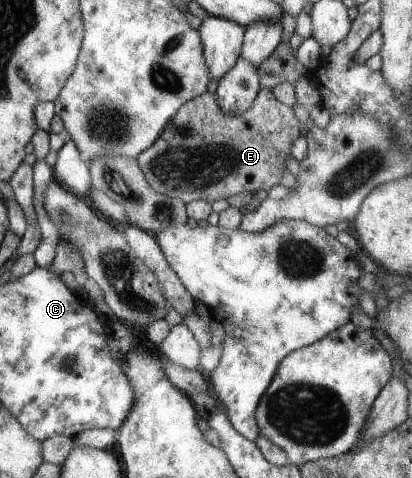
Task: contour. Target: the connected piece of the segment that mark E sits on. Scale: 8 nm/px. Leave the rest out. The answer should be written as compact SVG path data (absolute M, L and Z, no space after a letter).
M261 87L251 106L241 114L223 112L216 94L205 91L182 104L165 125L159 138L136 159L150 188L156 193L182 200L185 204L196 200L212 204L240 192L269 192L273 186L280 184L283 172L289 171L285 162L293 158L291 148L299 138L301 129L293 107L280 102L272 89Z

